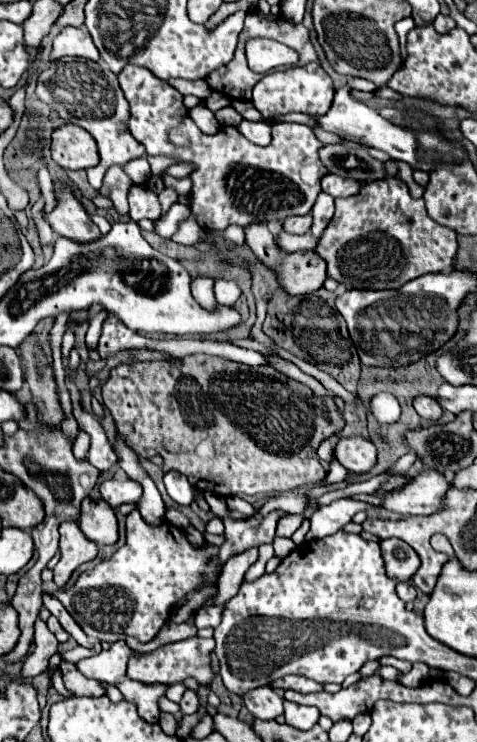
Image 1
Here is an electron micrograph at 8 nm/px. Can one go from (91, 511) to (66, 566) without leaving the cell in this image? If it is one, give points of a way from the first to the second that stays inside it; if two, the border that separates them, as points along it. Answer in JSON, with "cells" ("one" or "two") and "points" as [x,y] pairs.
{"cells":"two","points":[[77,521],[80,530],[86,535],[86,538],[89,538],[90,540],[92,540],[92,542],[95,542],[100,547]]}

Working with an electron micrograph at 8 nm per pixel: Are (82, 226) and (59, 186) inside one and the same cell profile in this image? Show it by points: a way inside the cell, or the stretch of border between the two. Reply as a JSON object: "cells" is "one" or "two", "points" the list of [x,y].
{"cells":"one","points":[[70,218]]}

